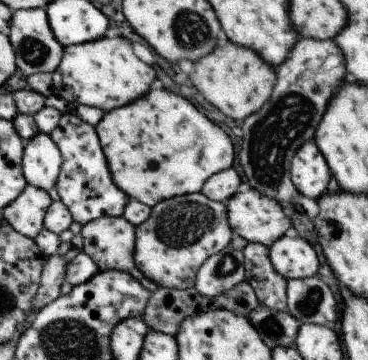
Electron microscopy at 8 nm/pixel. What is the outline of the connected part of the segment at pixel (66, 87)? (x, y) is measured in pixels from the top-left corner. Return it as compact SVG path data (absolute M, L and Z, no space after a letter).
M100 37L87 43L68 45L63 51L54 71L51 72L53 94L70 102L71 105L86 104L99 108L103 113L124 106L148 92L150 82L155 79L154 69L140 61L132 51L130 41L124 37Z

